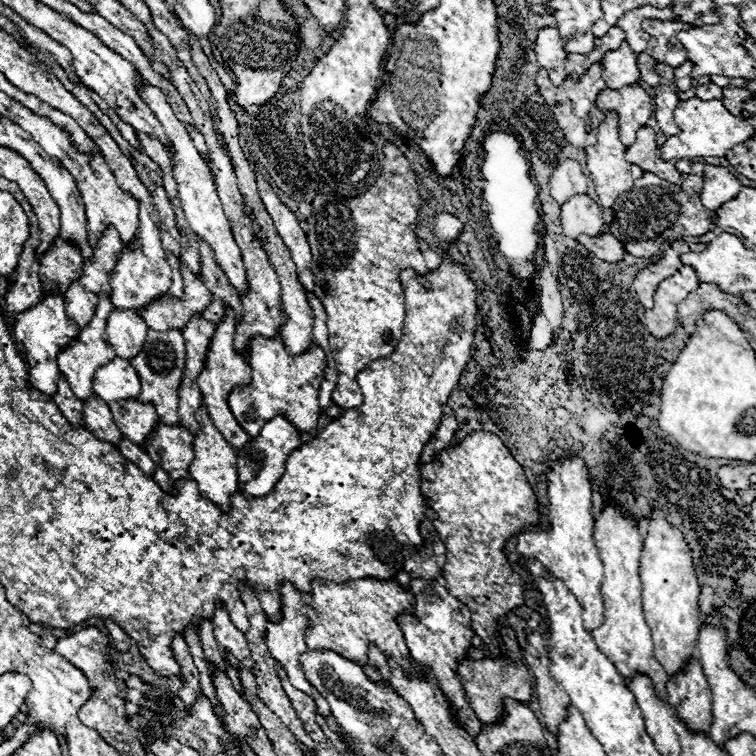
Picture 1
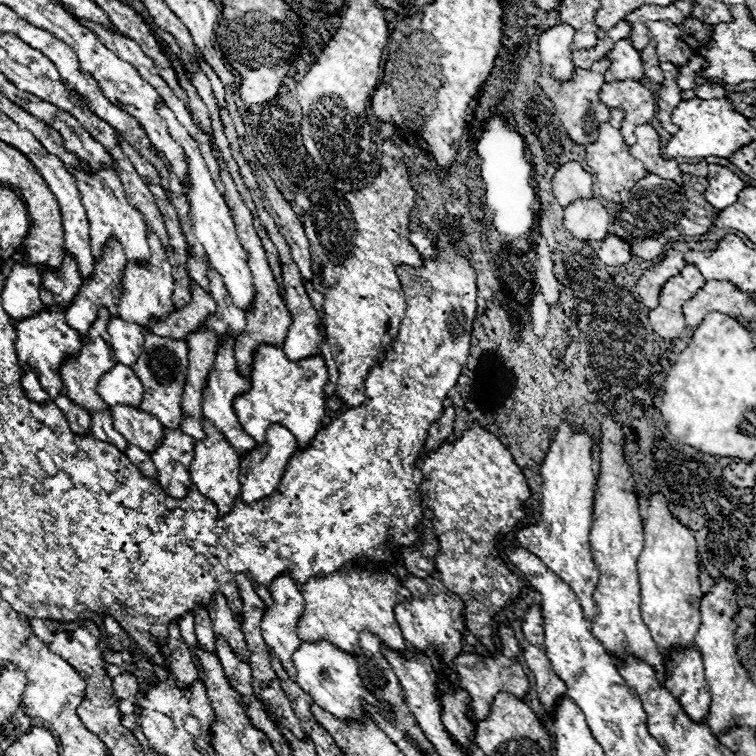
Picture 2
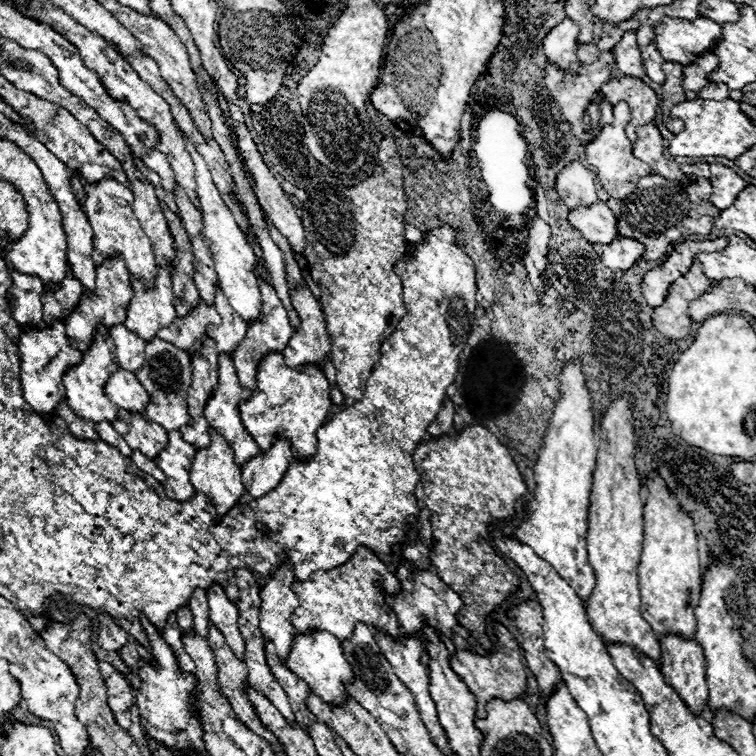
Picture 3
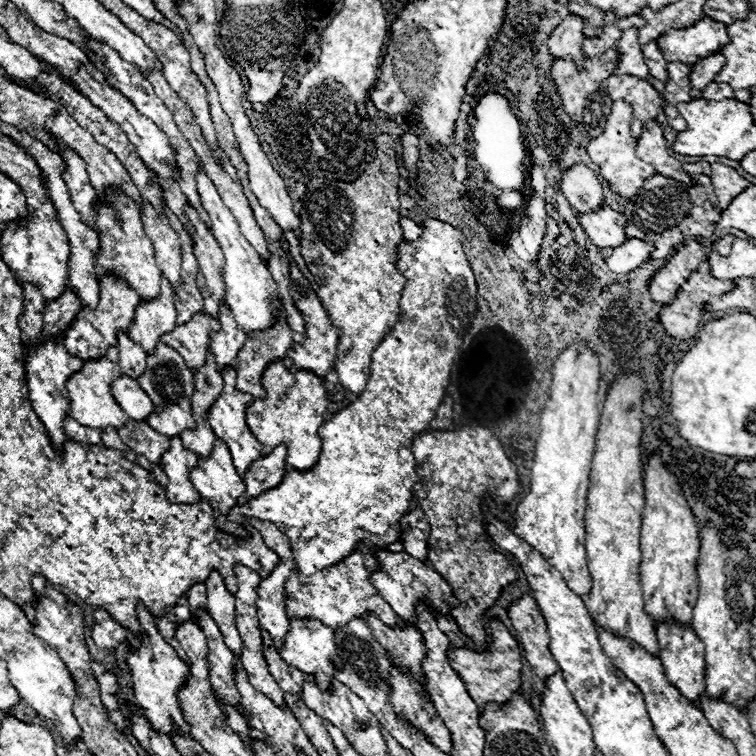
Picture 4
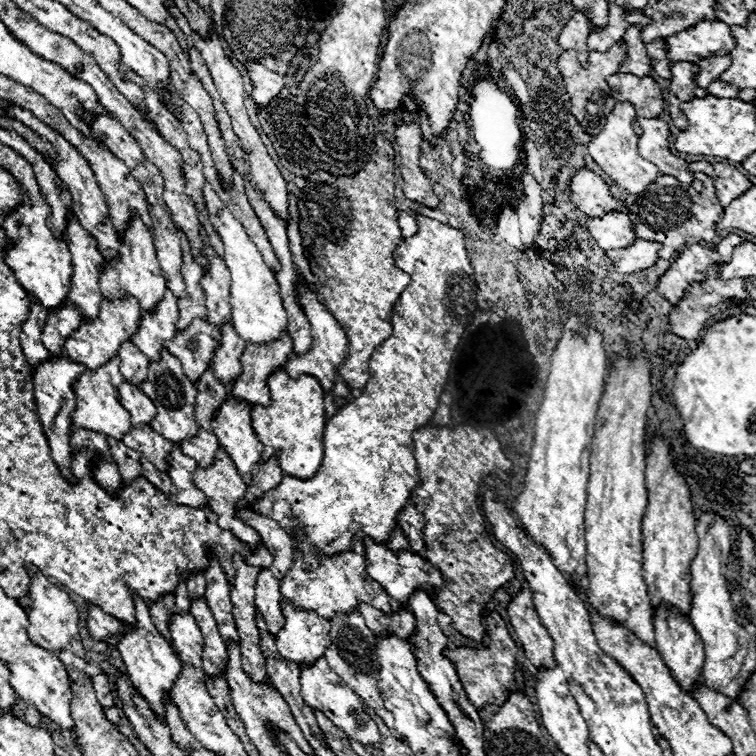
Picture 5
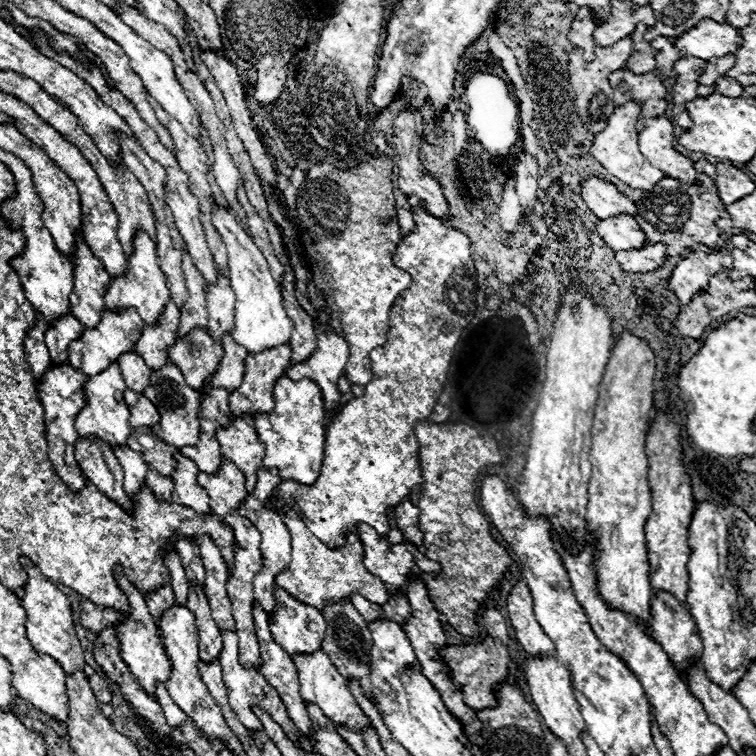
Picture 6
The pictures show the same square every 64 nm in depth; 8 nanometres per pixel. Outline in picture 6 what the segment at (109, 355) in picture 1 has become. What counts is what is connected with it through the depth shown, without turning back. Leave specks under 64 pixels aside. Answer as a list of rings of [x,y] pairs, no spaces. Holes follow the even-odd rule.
[[[114,362],[112,366],[108,366],[106,370],[102,370],[96,376],[86,376],[86,382],[82,388],[84,388],[86,404],[78,412],[78,416],[74,418],[78,434],[84,434],[84,436],[94,434],[94,436],[102,438],[104,442],[108,442],[112,448],[114,446],[126,446],[126,440],[128,440],[128,434],[132,434],[132,428],[128,422],[130,410],[128,410],[124,396],[122,396],[122,392],[126,390],[126,384],[124,384],[124,378],[120,374],[118,364]]]

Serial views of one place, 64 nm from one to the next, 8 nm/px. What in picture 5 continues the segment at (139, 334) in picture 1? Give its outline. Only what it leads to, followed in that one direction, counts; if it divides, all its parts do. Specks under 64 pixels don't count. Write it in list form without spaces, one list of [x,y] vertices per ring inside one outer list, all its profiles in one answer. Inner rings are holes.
[[[128,340],[122,342],[118,350],[118,358],[120,358],[120,372],[128,382],[134,382],[136,386],[144,382],[148,370],[148,358],[132,342]]]

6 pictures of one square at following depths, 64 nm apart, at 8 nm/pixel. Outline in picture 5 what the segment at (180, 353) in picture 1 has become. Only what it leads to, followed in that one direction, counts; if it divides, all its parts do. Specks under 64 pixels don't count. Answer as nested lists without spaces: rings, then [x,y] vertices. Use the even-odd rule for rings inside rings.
[[[162,348],[160,360],[148,364],[148,378],[142,382],[140,390],[144,390],[144,394],[148,394],[148,398],[152,398],[152,402],[156,406],[156,416],[150,422],[150,428],[154,432],[158,432],[164,438],[168,438],[170,442],[178,442],[178,444],[184,438],[196,436],[196,432],[200,430],[200,426],[196,424],[196,418],[194,418],[194,400],[196,400],[198,390],[196,390],[194,382],[190,382],[190,378],[184,374],[182,362],[172,352]]]

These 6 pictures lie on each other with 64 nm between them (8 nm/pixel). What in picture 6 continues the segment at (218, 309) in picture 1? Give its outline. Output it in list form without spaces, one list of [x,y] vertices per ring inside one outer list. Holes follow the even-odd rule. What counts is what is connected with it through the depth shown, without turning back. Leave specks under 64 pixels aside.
[[[224,334],[222,344],[224,344],[224,356],[220,360],[218,370],[212,376],[212,382],[214,382],[214,386],[220,386],[220,388],[232,392],[234,388],[240,386],[240,382],[244,378],[246,350],[244,350],[244,346],[240,346],[234,340],[232,334]]]

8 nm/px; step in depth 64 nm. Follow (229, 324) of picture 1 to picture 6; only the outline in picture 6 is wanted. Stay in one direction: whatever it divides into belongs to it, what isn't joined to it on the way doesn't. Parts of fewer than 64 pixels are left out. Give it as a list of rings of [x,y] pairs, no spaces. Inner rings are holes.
[[[228,414],[230,426],[218,428],[216,438],[220,440],[222,456],[234,462],[246,478],[246,490],[252,492],[256,486],[256,470],[262,468],[264,446],[258,442],[258,436],[252,426],[252,416],[244,414],[234,418]]]

